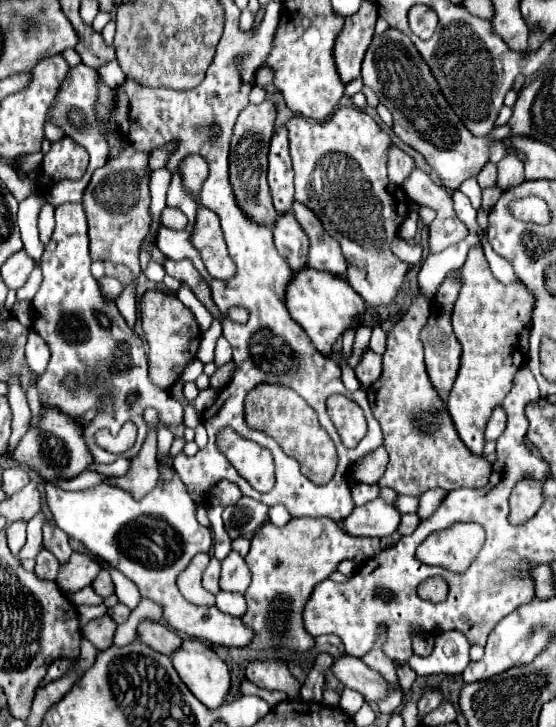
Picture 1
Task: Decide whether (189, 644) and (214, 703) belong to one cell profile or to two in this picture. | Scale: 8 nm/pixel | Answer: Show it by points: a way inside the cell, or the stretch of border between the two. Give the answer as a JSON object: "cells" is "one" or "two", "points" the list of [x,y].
{"cells":"one","points":[[195,674]]}

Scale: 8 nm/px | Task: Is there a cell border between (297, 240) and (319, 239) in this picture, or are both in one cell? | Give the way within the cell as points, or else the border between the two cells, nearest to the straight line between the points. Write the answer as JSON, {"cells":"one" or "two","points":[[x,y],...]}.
{"cells":"two","points":[[293,212],[294,217],[297,219],[297,222],[300,223],[302,229],[305,231],[305,234],[309,237],[310,248],[307,260],[307,268]]}

